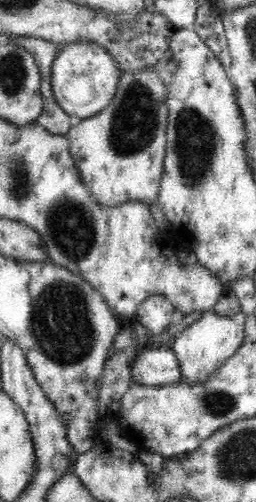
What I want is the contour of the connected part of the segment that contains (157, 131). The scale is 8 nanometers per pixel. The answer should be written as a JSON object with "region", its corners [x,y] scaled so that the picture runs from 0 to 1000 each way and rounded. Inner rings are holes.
{"region":[[[582,131],[578,135],[535,139],[527,145],[477,143],[469,153],[469,165],[457,171],[457,181],[445,185],[441,201],[398,217],[383,227],[363,233],[344,233],[313,239],[305,247],[293,247],[262,265],[270,273],[270,301],[281,313],[297,321],[297,331],[313,337],[313,349],[320,365],[340,373],[340,378],[359,386],[359,392],[375,396],[391,408],[402,408],[414,416],[434,418],[449,408],[480,408],[480,404],[551,400],[590,412],[621,404],[621,376],[629,376],[629,357],[637,357],[637,341],[645,341],[645,303],[648,303],[648,261],[656,251],[656,213],[652,203],[652,175],[613,143],[609,131]]]}

